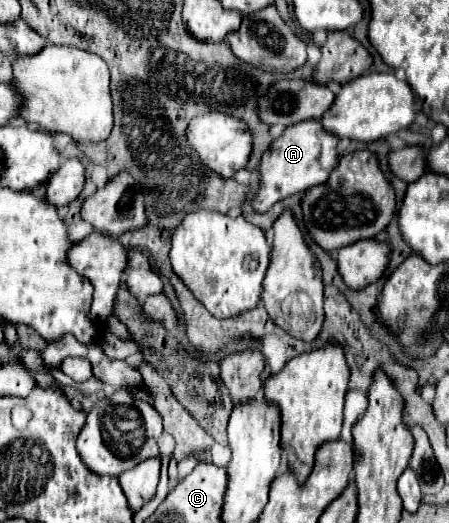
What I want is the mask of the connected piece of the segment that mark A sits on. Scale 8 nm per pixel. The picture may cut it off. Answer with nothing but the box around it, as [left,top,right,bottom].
[251,121,337,213]

